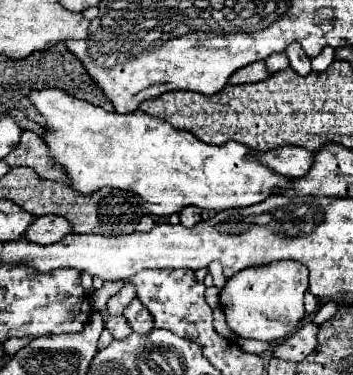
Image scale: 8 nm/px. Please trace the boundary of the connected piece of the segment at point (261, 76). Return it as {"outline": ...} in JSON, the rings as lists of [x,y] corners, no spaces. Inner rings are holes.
{"outline":[[[256,62],[254,66],[244,66],[242,70],[234,72],[230,84],[248,84],[248,82],[264,82],[270,78],[270,70],[264,62]]]}

